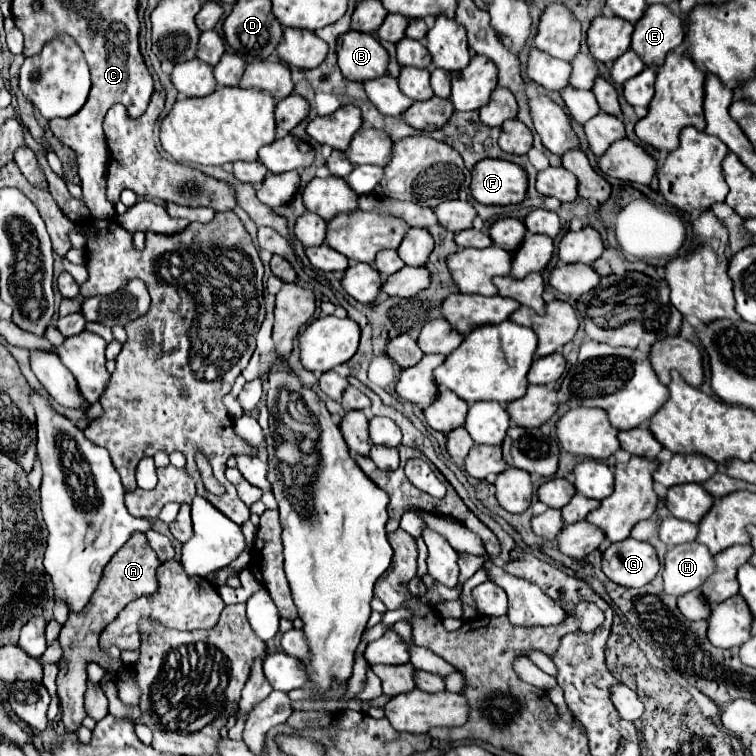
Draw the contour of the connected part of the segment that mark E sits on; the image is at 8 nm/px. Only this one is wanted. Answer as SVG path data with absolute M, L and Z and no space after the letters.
M648 5L644 17L634 25L632 49L646 67L662 67L666 55L682 45L682 19L666 5Z

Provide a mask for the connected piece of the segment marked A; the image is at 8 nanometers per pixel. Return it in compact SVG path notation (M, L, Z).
M132 533L132 537L126 541L126 545L106 565L102 581L100 581L96 593L92 595L92 601L88 603L88 607L80 615L70 613L68 621L60 629L58 641L60 641L64 653L62 653L62 659L58 663L60 671L58 671L58 677L56 677L56 685L58 685L60 703L62 703L62 721L64 721L68 731L76 731L82 725L82 719L86 717L86 709L84 709L86 665L90 661L102 663L98 637L100 637L104 625L114 621L116 615L128 603L136 601L142 595L150 595L150 593L156 591L156 587L158 587L158 579L156 579L158 565L160 565L160 561L158 561L156 553L152 551L152 547L146 543L144 533Z

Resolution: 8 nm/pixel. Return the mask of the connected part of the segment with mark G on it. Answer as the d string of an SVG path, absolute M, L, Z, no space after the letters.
M624 539L612 543L602 555L602 571L606 577L624 587L642 587L660 571L660 561L650 543Z

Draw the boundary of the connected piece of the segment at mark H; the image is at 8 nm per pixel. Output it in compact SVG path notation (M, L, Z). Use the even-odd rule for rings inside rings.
M692 541L670 547L664 557L664 593L684 595L698 589L714 573L714 559L708 547Z

